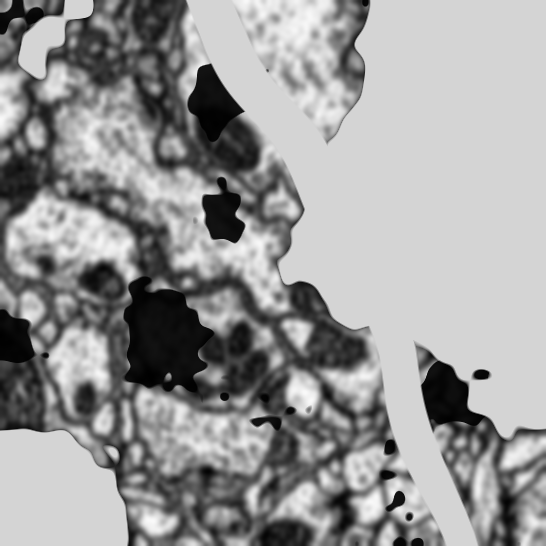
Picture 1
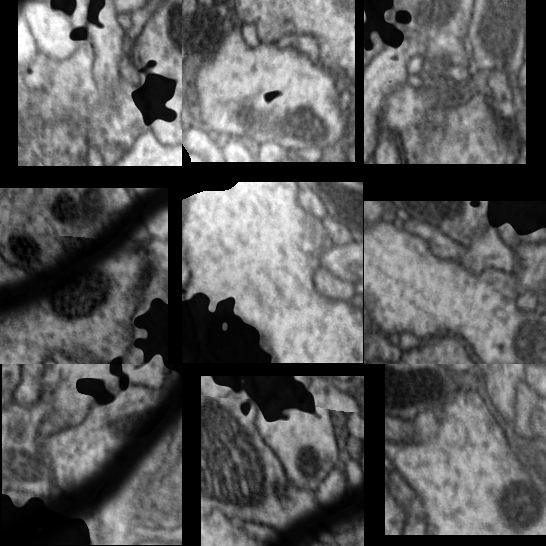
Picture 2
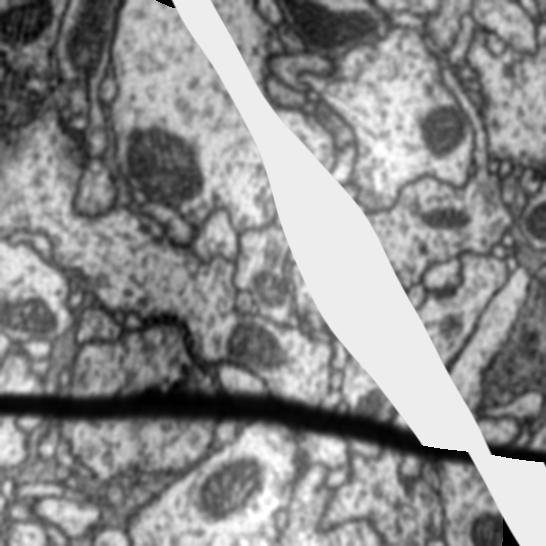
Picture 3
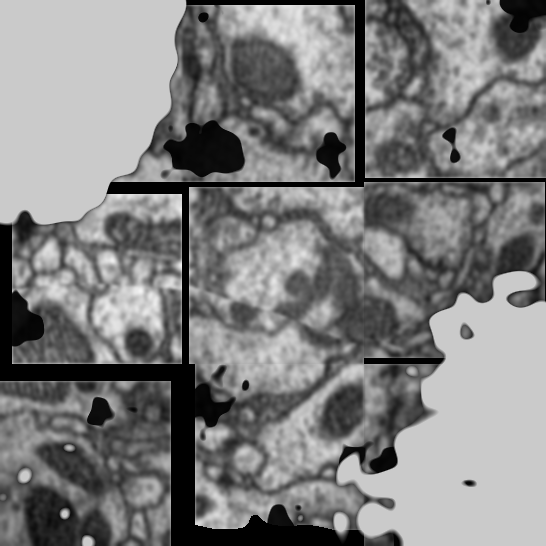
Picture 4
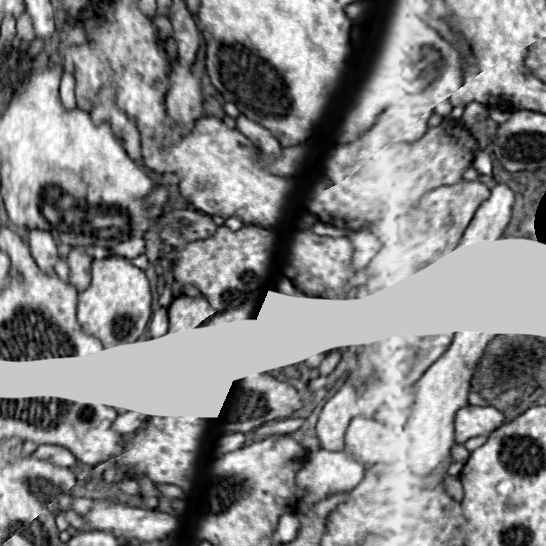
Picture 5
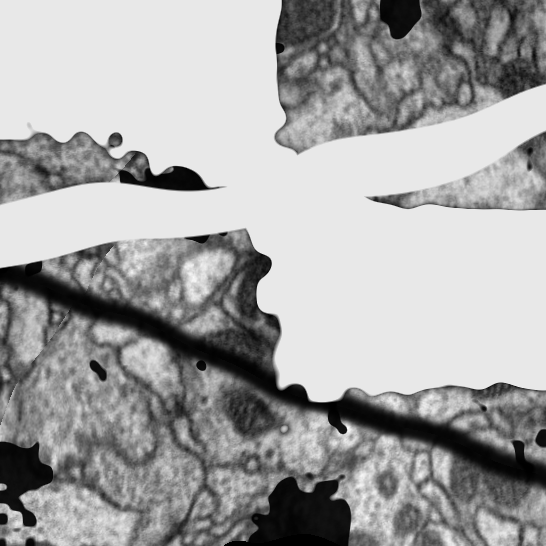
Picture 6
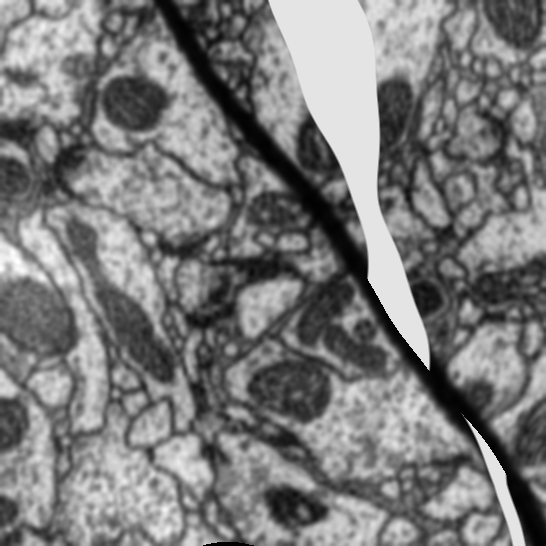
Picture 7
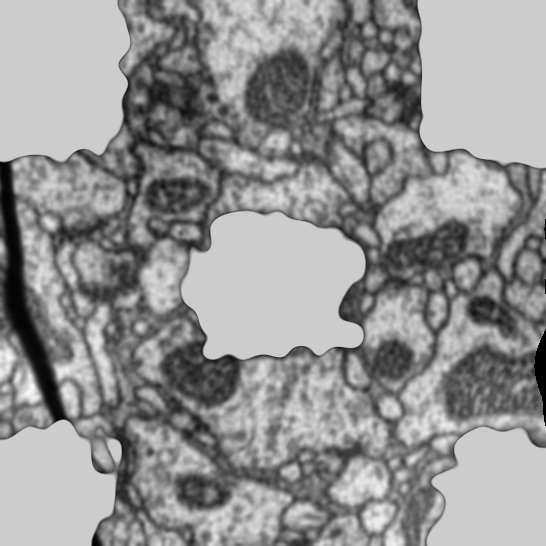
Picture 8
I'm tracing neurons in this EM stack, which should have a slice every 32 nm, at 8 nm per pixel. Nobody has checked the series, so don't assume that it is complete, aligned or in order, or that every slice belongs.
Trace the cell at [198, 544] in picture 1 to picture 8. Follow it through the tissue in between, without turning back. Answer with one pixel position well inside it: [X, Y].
[304, 515]

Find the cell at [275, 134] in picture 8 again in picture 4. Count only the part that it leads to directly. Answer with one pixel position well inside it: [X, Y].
[278, 126]

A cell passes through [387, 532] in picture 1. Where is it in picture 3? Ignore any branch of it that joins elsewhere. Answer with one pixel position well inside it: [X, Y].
[335, 477]

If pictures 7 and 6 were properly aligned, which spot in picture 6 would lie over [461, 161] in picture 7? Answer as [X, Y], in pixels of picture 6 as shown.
[403, 50]

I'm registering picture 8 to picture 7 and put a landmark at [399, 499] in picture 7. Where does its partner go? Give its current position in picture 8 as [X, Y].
[299, 482]

